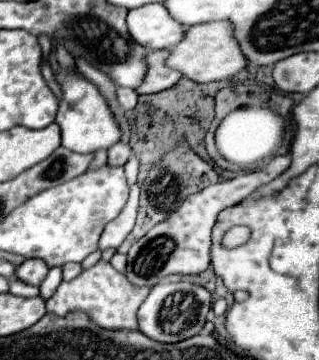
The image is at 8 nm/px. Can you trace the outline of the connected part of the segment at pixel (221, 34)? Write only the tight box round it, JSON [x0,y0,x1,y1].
[167,21,247,83]

